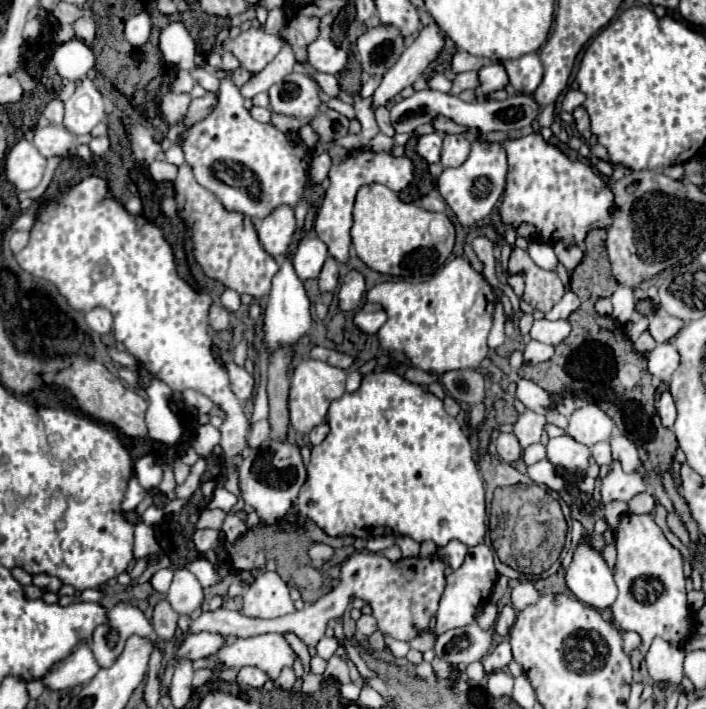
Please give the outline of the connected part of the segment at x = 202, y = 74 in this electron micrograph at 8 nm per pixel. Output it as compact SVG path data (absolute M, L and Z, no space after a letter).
M194 69L194 71L192 71L192 77L194 77L204 89L208 89L208 91L212 91L212 93L218 93L220 81L218 81L212 73L208 73L208 71L204 71L204 69Z

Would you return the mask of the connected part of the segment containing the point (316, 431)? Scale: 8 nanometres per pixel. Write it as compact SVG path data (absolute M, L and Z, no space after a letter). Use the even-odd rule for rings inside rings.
M322 423L322 425L318 425L318 427L314 427L312 431L310 431L310 443L312 445L320 445L324 439L326 439L326 435L328 435L328 431L330 431L330 427L328 427L328 423Z

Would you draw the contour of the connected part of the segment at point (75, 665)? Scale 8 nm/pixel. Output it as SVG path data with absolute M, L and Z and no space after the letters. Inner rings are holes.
M82 639L66 659L54 663L48 669L48 673L42 677L42 683L52 691L72 689L88 683L98 673L98 669L100 667L94 661L88 643Z

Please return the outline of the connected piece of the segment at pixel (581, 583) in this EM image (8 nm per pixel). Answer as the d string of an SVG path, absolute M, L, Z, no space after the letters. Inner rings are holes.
M584 533L566 567L568 589L586 605L606 609L616 599L616 583L604 555L590 543Z

